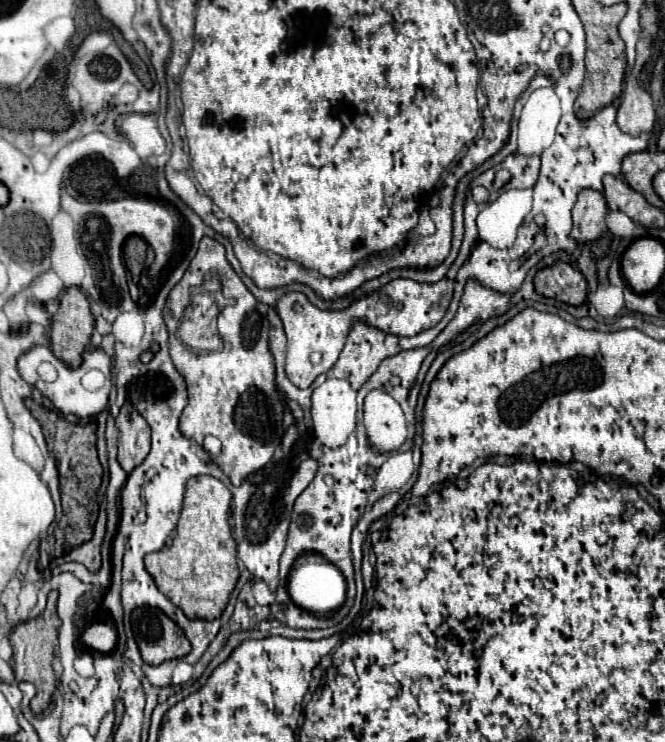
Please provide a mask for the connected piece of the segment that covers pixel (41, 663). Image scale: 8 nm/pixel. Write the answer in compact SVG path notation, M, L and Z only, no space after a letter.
M57 591L49 593L47 599L47 609L41 617L21 623L21 629L25 629L25 633L21 633L21 637L25 639L25 657L23 657L23 673L21 673L21 681L29 681L37 687L37 695L31 699L31 711L33 713L41 713L43 709L47 709L47 705L51 703L51 695L57 689L57 677L53 673L53 657L55 657L55 645L57 645L57 631L59 631L59 623L61 619L57 617Z

